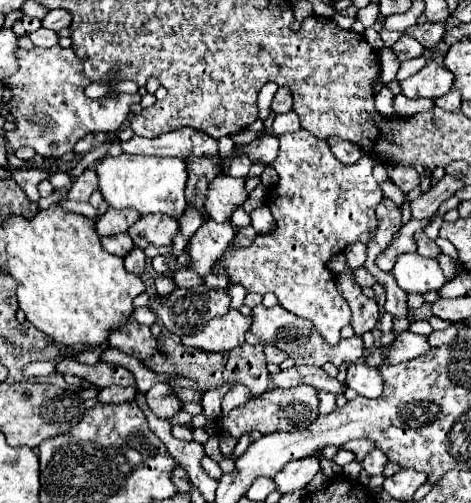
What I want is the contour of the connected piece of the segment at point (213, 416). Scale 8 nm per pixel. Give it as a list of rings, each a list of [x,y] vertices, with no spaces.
[[[221,388],[221,392],[217,392],[217,394],[207,392],[207,394],[203,396],[203,412],[205,412],[207,420],[215,422],[215,420],[221,418],[221,400],[223,400],[223,396],[225,396],[227,392],[229,392],[229,388]]]

